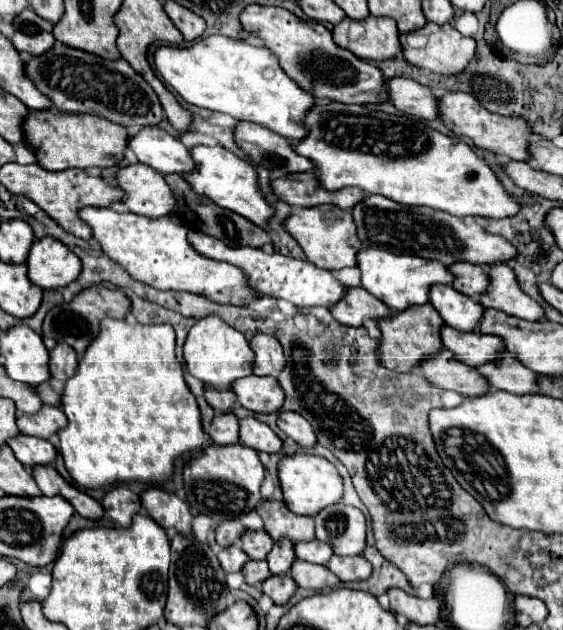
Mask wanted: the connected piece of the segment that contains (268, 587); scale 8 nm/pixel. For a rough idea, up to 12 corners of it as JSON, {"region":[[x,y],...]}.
{"region":[[269,576],[263,592],[279,606],[297,590],[291,576]]}

